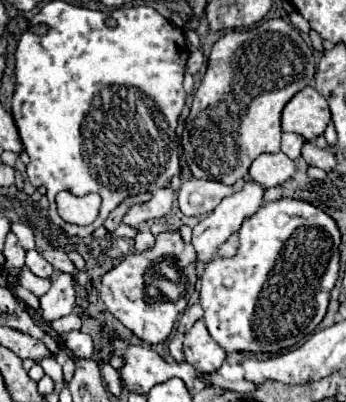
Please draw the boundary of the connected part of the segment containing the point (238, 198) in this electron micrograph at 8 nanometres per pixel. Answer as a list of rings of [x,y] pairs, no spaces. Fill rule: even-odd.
[[[246,179],[244,187],[236,193],[232,193],[230,197],[226,197],[208,217],[204,217],[196,227],[194,227],[194,235],[192,235],[192,245],[198,253],[198,261],[212,261],[212,255],[216,253],[216,249],[242,227],[242,221],[250,219],[260,207],[262,207],[262,197],[264,197],[264,187],[252,179]]]

